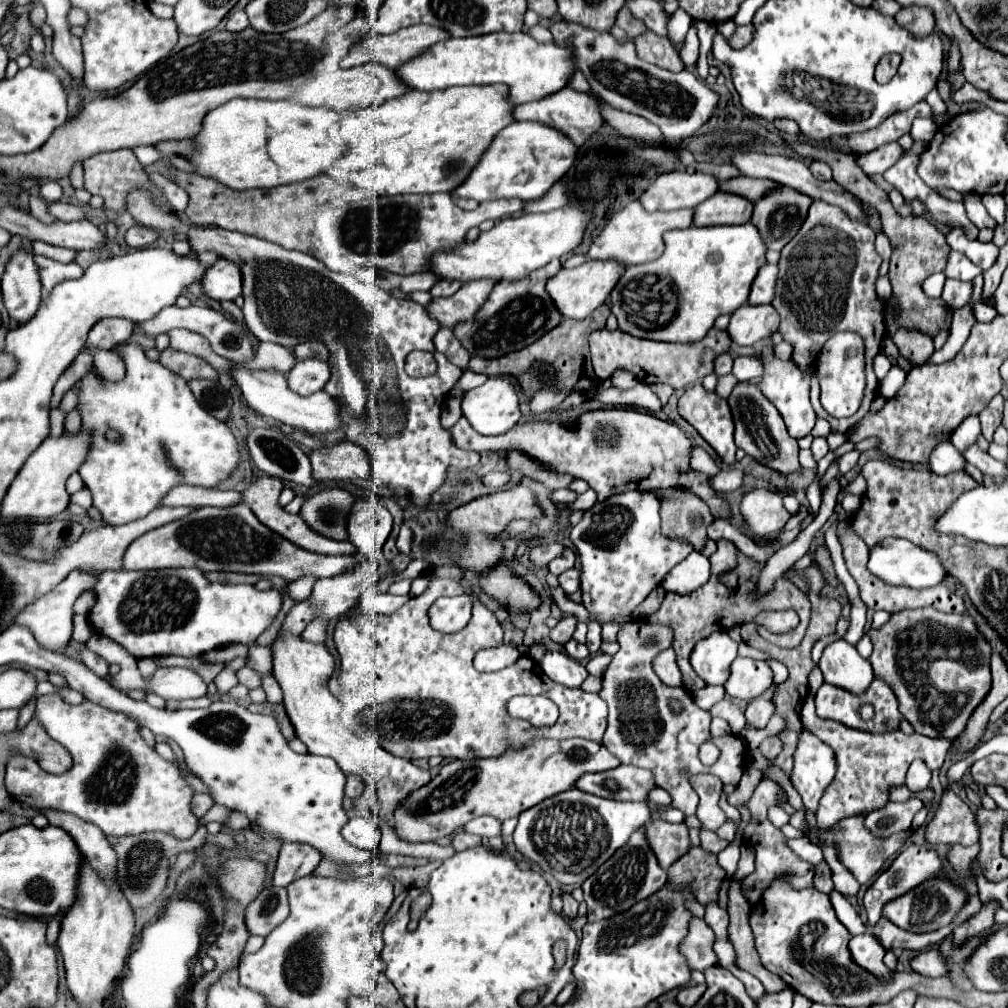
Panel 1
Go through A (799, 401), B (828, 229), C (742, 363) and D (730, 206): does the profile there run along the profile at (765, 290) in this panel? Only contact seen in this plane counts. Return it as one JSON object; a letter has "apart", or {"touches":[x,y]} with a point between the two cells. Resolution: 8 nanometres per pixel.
{"A":"apart","B":{"touches":[775,283]},"C":"apart","D":"apart"}

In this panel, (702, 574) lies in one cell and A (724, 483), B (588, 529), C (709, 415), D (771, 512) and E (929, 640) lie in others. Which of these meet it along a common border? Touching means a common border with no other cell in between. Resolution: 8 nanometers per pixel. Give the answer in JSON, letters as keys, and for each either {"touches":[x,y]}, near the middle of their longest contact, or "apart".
{"A":"apart","B":{"touches":[676,564]},"C":"apart","D":"apart","E":"apart"}

